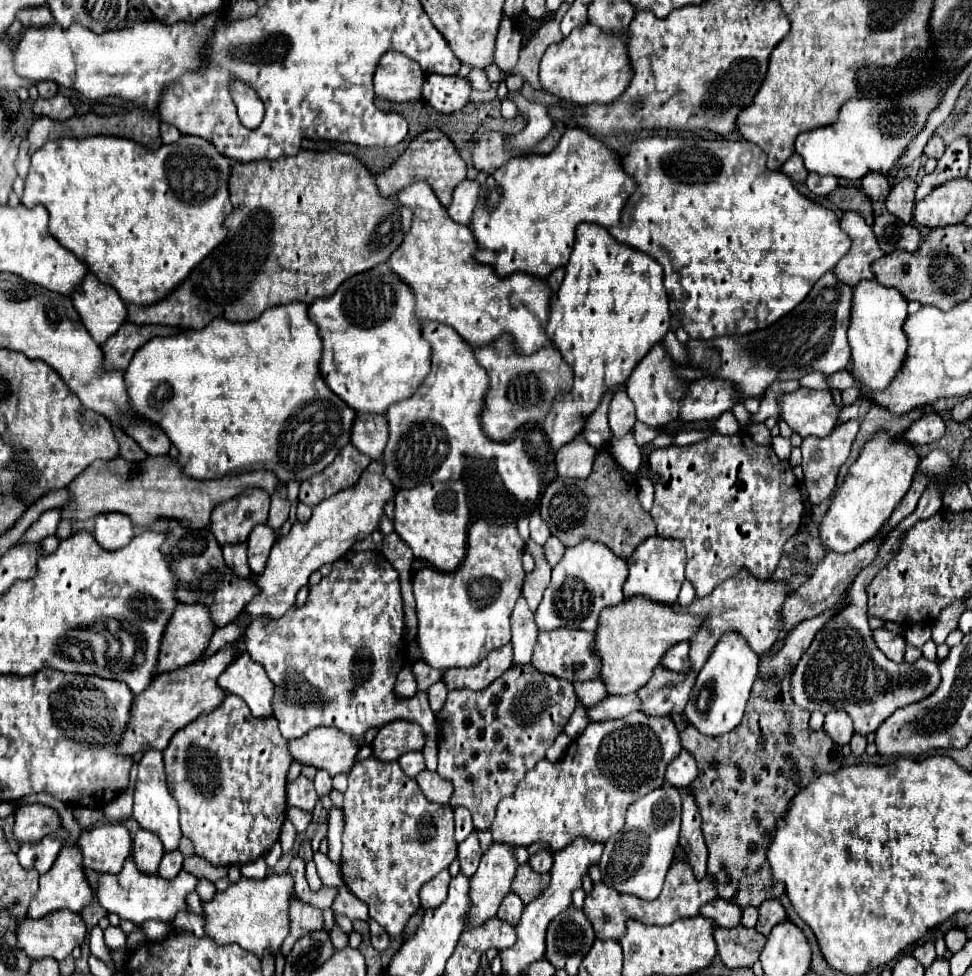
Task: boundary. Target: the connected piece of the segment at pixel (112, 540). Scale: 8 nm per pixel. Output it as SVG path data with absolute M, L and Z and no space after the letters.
M103 513L95 517L93 535L103 549L115 551L115 549L125 547L133 539L133 523L127 515Z

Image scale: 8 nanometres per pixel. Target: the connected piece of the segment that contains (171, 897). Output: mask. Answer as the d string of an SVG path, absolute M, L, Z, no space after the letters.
M127 857L127 863L123 863L123 869L117 875L99 875L99 885L95 889L97 903L107 913L117 913L121 919L129 919L137 925L141 925L147 919L157 919L163 923L171 923L177 915L177 911L185 911L185 895L197 887L197 877L181 871L175 879L163 879L159 875L145 875L137 869L133 857Z

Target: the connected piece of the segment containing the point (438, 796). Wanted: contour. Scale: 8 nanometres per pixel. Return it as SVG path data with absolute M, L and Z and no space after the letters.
M421 771L415 781L419 783L423 795L433 801L433 803L443 803L443 805L449 805L449 797L453 793L453 785L447 783L443 777L437 775L437 771Z

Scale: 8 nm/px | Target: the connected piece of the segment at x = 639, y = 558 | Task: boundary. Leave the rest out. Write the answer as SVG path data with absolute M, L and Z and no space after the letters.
M659 535L645 539L627 559L629 577L623 587L625 599L643 597L647 601L673 605L677 601L681 583L685 581L685 547L677 539L663 539Z

